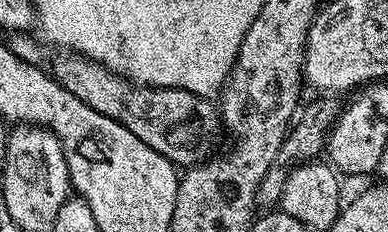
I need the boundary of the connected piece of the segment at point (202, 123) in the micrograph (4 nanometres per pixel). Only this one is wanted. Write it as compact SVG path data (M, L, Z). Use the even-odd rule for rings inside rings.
M58 51L49 67L51 76L59 86L70 91L74 97L80 99L86 106L96 110L98 114L108 115L113 121L122 124L123 128L132 132L148 147L152 147L154 153L164 155L166 159L178 167L189 167L204 161L211 150L212 137L219 128L220 119L217 110L207 98L197 96L195 93L183 89L154 89L150 86L138 86L135 83L111 72L102 64L94 60L88 60L82 54L73 51Z

